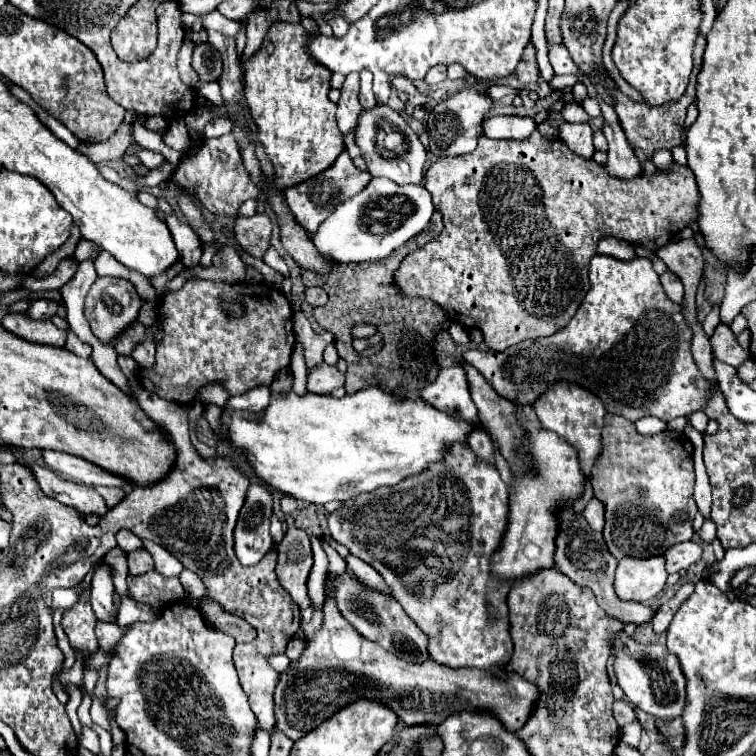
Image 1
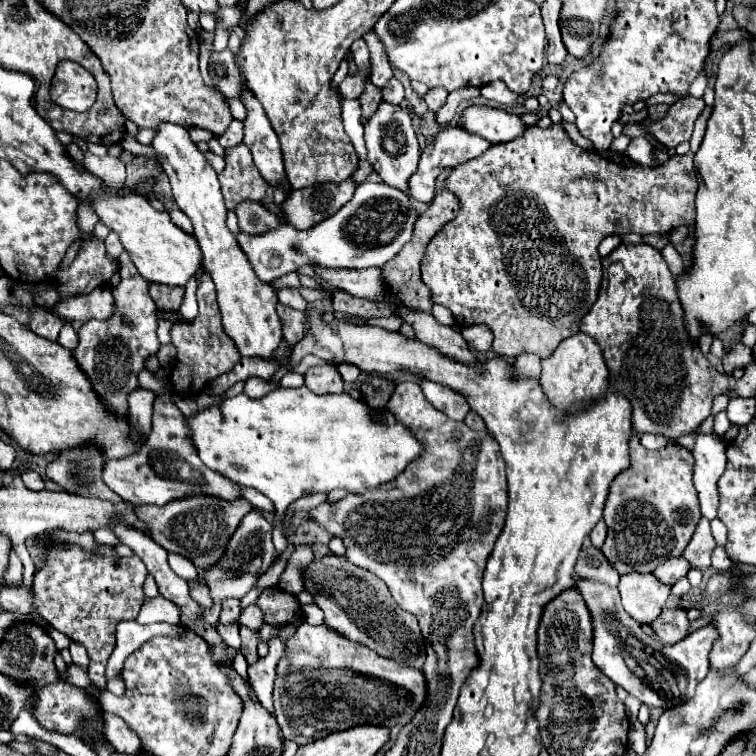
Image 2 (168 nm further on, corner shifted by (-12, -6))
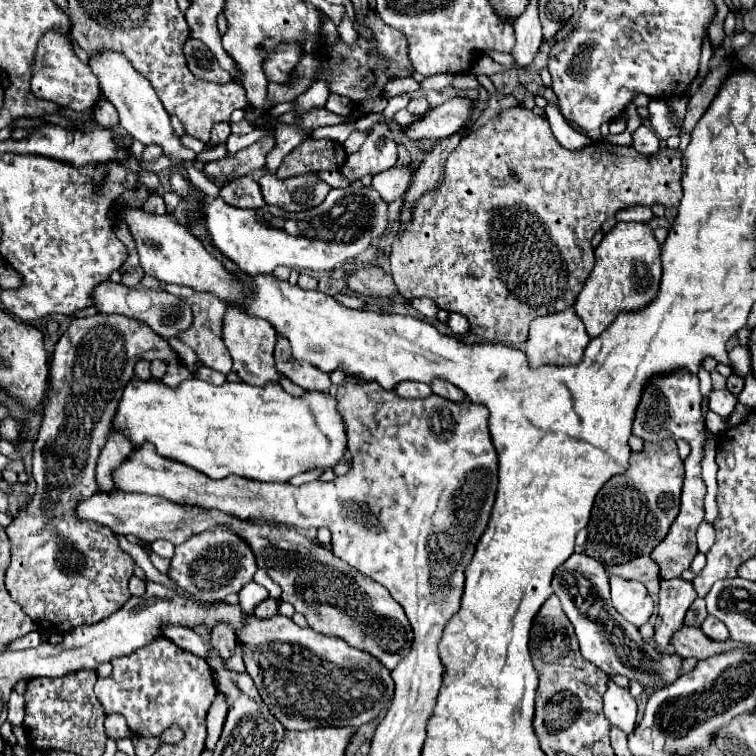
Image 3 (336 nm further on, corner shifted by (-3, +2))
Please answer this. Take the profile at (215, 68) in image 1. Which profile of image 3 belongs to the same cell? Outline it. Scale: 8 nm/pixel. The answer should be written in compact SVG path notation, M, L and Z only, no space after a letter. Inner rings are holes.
M189 38L183 46L189 70L199 78L199 80L209 80L209 82L217 82L217 84L227 84L231 82L231 76L219 66L219 62L215 60L215 56L211 54L211 50L195 40Z

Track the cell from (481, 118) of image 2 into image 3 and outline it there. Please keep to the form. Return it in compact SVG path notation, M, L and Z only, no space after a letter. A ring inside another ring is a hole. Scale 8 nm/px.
M451 98L437 108L431 108L417 122L403 128L403 134L409 140L441 140L449 138L463 124L469 122L471 116L471 100L469 98Z

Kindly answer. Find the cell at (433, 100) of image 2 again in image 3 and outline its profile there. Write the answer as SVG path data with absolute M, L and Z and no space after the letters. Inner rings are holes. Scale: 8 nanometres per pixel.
M415 96L415 98L409 102L409 106L407 106L409 114L415 114L415 116L421 116L427 108L429 108L429 104L427 104L427 100L425 100L423 96Z

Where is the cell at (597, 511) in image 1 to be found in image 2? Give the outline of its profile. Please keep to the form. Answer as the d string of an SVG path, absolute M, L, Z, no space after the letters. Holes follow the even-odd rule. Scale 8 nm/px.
M600 520L596 524L596 528L590 532L590 538L592 538L592 544L598 546L598 548L604 544L604 540L606 540L606 524L604 524L604 520Z

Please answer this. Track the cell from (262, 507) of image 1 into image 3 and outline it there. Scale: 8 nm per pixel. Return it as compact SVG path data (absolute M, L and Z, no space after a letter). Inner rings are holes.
M215 526L199 536L191 536L183 544L175 546L175 556L169 566L169 578L185 590L189 596L203 600L203 602L221 602L229 594L239 592L247 582L253 580L257 572L255 556L251 548L233 532Z

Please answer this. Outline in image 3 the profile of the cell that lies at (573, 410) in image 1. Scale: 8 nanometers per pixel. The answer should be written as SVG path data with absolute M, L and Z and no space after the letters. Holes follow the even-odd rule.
M567 308L563 312L551 314L551 316L539 316L531 322L525 354L527 354L533 368L537 368L541 364L557 364L557 366L577 364L583 358L583 352L585 352L589 340L591 338L583 326L583 322L575 314L575 310Z

